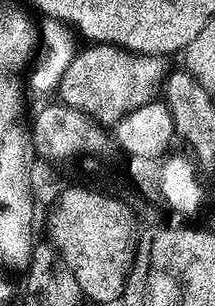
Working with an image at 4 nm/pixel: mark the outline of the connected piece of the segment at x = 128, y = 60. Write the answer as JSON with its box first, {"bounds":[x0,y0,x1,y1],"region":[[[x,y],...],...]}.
{"bounds":[55,44,167,126],"region":[[[93,44],[76,53],[63,70],[63,78],[55,89],[60,103],[79,110],[102,126],[116,126],[131,110],[158,99],[167,75],[166,57],[145,56],[121,48],[118,44]]]}

